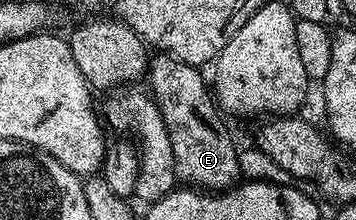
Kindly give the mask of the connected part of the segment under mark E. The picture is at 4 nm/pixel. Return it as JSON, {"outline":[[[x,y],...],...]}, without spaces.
{"outline":[[[160,52],[148,63],[147,89],[158,104],[166,132],[170,132],[170,148],[174,152],[177,179],[204,192],[223,192],[237,185],[241,177],[240,158],[219,116],[212,114],[218,110],[218,106],[209,83],[207,86],[200,74],[203,73],[197,67]]]}

